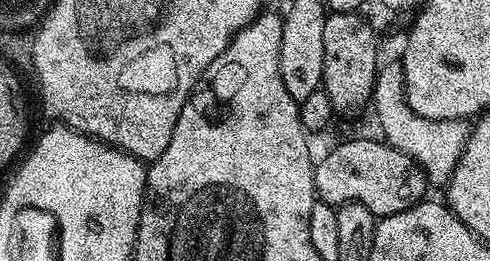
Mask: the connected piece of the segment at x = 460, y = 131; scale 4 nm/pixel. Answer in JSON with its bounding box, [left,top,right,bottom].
[373,62,471,188]

